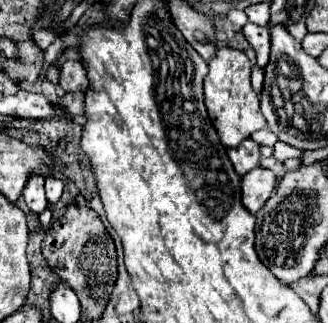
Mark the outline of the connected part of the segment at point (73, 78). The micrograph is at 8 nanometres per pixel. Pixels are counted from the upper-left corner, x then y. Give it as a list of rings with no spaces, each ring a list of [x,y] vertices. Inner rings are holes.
[[[66,61],[62,65],[62,73],[60,73],[60,85],[66,91],[72,93],[84,93],[86,85],[88,85],[88,77],[86,77],[86,69],[80,61]]]

